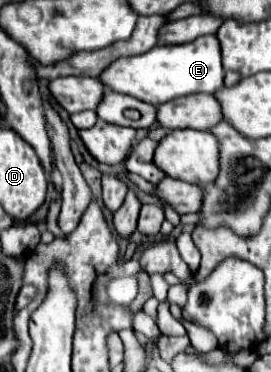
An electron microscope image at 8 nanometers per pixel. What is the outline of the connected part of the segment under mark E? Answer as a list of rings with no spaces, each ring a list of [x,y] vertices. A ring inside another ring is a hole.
[[[208,34],[186,44],[158,44],[152,48],[152,52],[144,52],[144,56],[126,56],[114,60],[100,72],[98,78],[108,90],[134,96],[154,106],[194,92],[214,94],[224,86],[220,42],[214,34]]]

